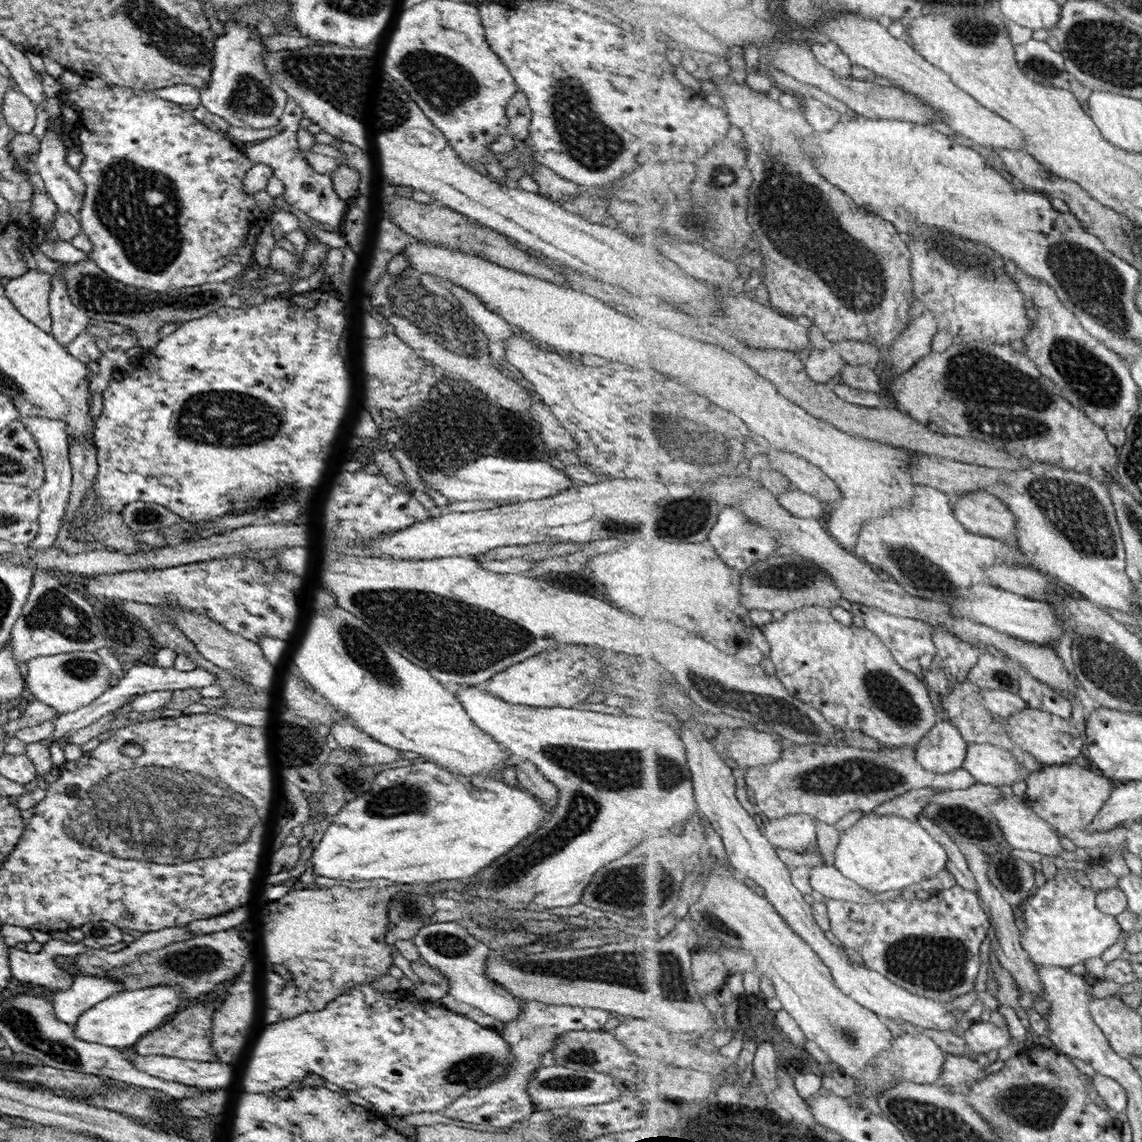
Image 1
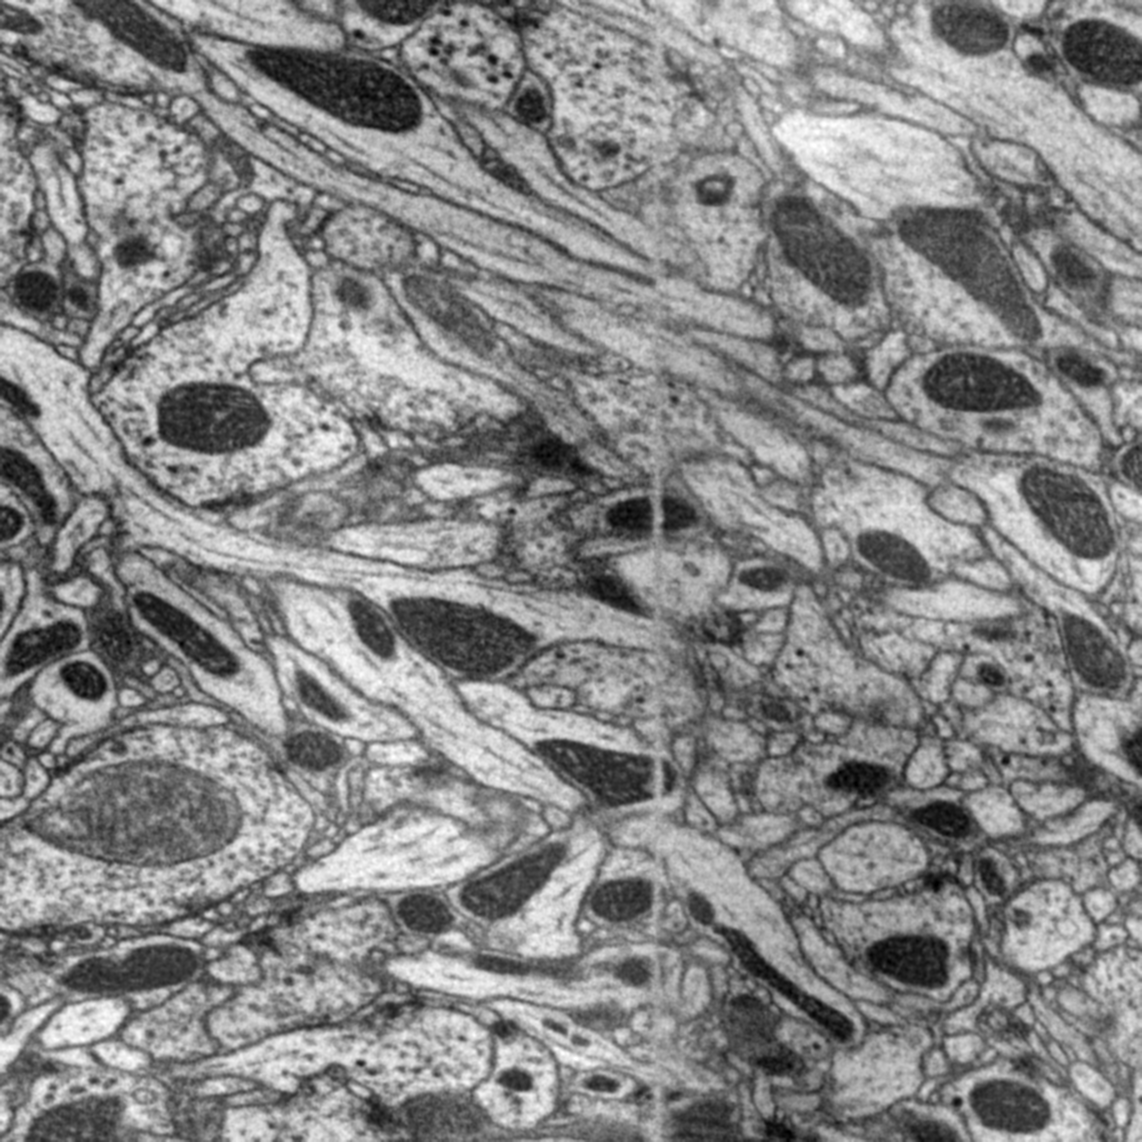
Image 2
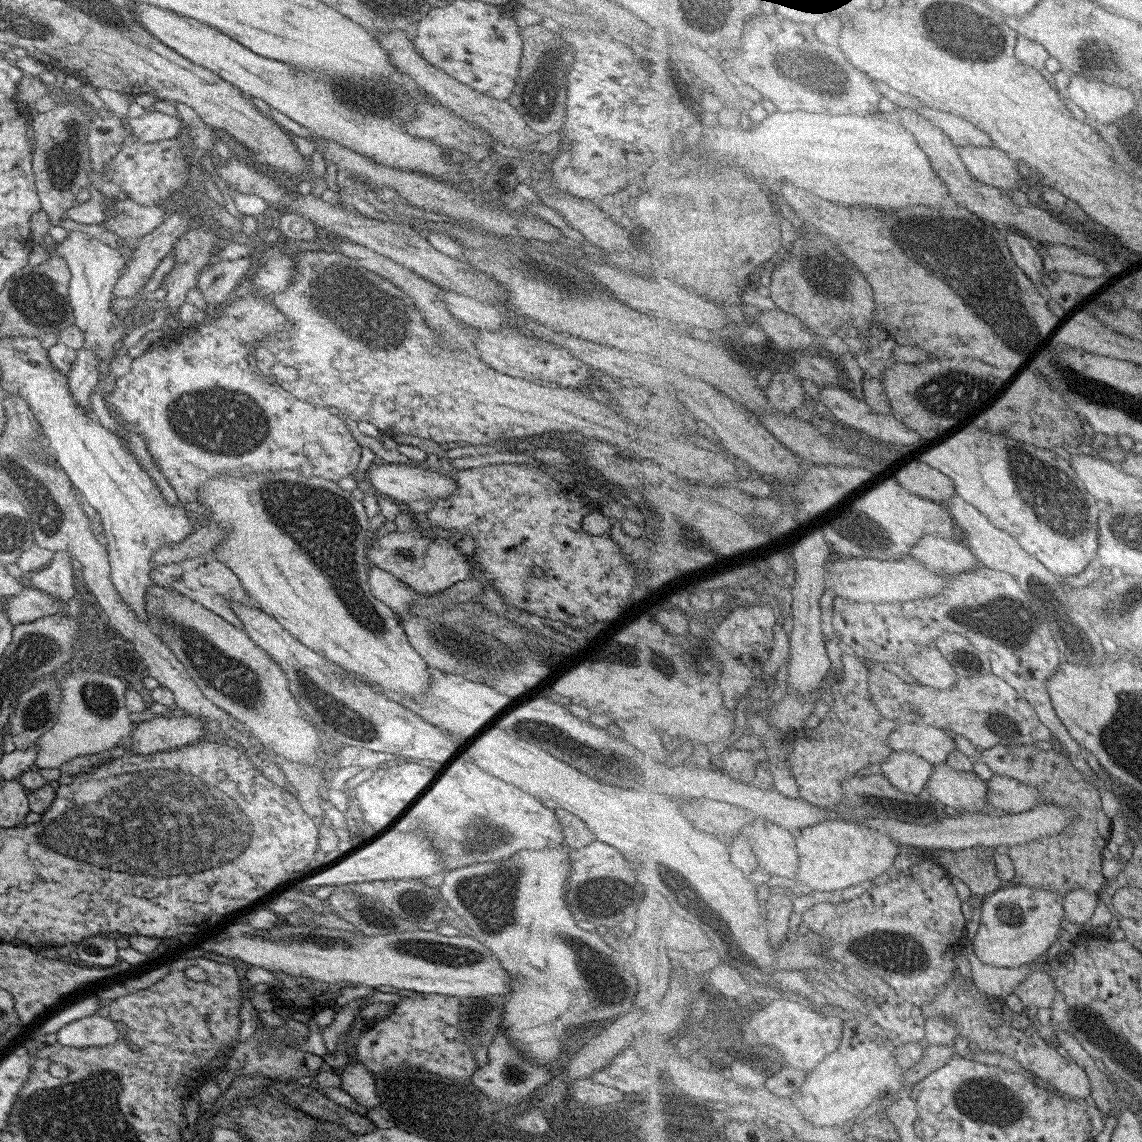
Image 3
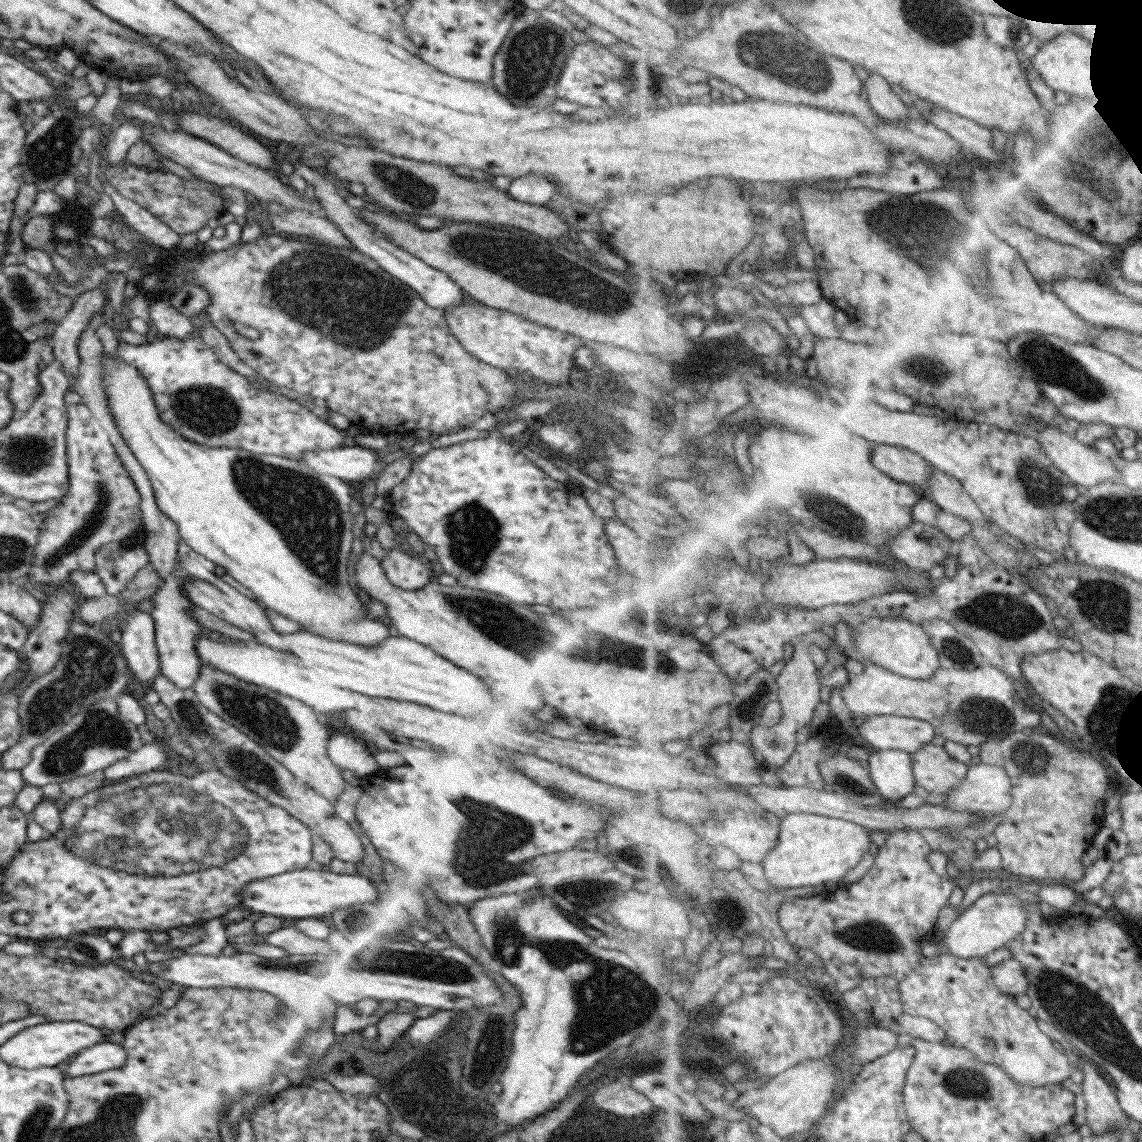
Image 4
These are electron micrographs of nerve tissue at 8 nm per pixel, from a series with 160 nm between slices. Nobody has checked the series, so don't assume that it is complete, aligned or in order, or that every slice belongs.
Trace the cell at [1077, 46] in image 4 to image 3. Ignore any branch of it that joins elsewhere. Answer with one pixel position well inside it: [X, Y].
[1104, 104]

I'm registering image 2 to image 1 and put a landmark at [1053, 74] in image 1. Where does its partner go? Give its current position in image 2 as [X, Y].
[1056, 74]

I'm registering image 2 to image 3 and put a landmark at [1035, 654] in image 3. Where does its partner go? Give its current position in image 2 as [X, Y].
[1041, 663]

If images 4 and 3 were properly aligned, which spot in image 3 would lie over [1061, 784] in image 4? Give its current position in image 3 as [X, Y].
[1063, 794]

